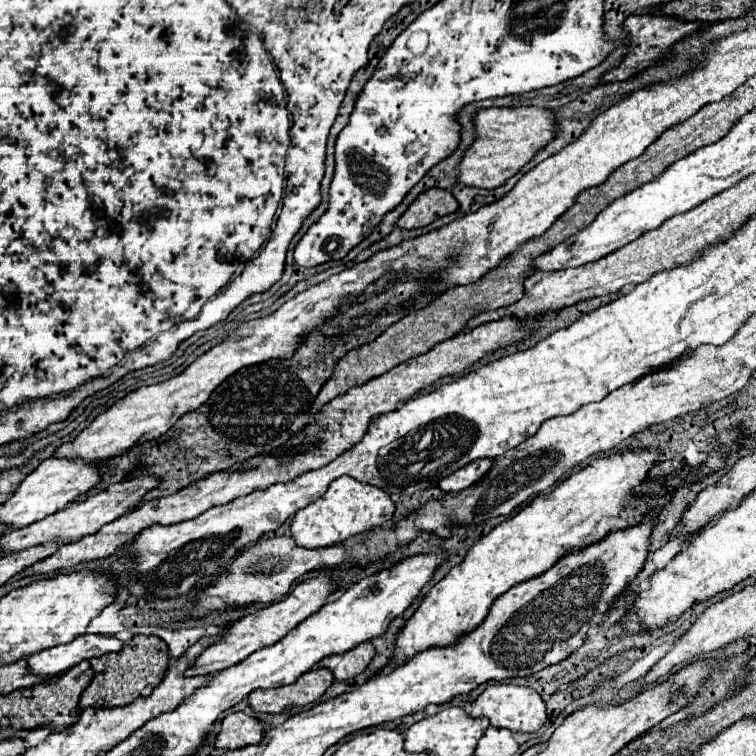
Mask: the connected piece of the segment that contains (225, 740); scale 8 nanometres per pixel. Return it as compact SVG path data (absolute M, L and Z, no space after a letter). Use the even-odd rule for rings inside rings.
M236 711L224 717L224 729L216 737L218 749L238 749L258 743L262 739L264 723L244 711Z

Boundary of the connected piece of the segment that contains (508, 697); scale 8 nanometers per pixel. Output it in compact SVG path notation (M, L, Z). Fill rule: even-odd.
M504 683L488 685L472 703L470 715L488 717L490 725L494 725L494 727L506 727L510 731L524 731L524 733L538 731L544 725L544 721L548 719L546 705L532 687L518 687L518 685L504 685Z

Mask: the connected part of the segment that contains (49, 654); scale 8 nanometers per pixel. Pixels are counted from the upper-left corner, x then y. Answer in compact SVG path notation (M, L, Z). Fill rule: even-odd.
M82 635L66 645L56 645L54 649L44 649L42 653L34 653L26 657L28 671L32 675L56 675L62 673L74 665L78 665L84 659L92 659L104 653L112 653L122 649L122 641L114 637L102 637L102 635Z

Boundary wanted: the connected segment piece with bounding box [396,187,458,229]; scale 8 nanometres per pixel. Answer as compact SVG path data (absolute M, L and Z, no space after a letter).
M426 189L422 191L406 209L406 213L398 219L398 227L404 229L416 229L416 227L424 227L432 221L436 221L438 217L444 217L448 213L454 213L458 209L456 199L452 197L450 191L446 189Z

